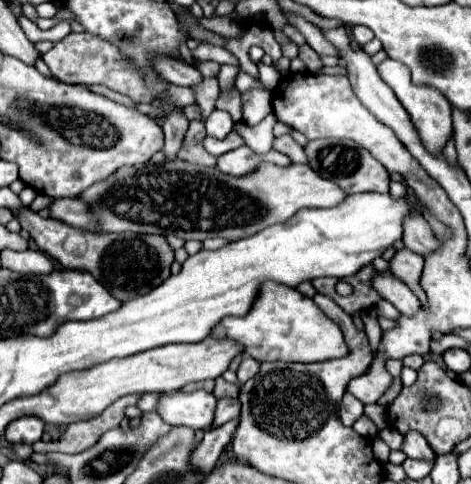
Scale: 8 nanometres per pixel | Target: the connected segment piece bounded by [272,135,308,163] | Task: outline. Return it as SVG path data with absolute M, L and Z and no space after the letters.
M282 135L282 137L276 137L274 139L274 145L272 145L276 151L288 155L292 159L292 163L308 163L306 159L306 153L304 149L290 137L290 135Z

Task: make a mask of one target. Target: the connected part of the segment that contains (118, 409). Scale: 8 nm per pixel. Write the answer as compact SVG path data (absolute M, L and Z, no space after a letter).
M126 395L122 399L118 399L116 403L112 403L112 407L104 409L102 415L88 419L88 421L78 421L68 425L68 429L62 433L62 437L58 441L36 441L32 445L34 451L38 453L50 453L50 451L60 451L60 453L82 453L86 449L90 449L104 431L118 427L120 421L124 419L124 409L128 405L136 405L136 401L140 399L140 395Z

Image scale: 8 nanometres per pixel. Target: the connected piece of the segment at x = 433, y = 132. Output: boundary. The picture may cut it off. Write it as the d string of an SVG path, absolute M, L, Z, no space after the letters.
M386 59L382 61L378 67L380 77L394 89L398 101L404 105L404 109L408 109L414 127L418 129L422 143L426 145L428 151L440 153L448 141L448 137L452 135L452 107L450 103L444 99L444 95L440 95L440 91L436 91L434 87L424 87L424 85L414 85L410 79L410 71L400 63L400 61L392 61Z

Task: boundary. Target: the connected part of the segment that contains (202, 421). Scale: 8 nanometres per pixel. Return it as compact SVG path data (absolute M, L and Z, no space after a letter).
M182 389L162 393L156 413L170 425L184 425L192 429L210 429L216 409L216 397L204 389L184 393Z

